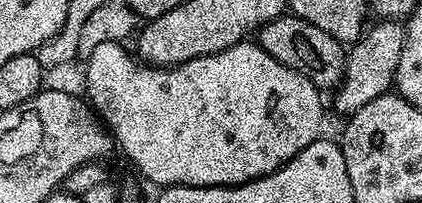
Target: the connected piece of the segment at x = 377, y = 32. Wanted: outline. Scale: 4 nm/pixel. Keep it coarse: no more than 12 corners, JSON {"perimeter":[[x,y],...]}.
{"perimeter":[[378,20],[349,47],[342,116],[391,93],[406,28]]}

